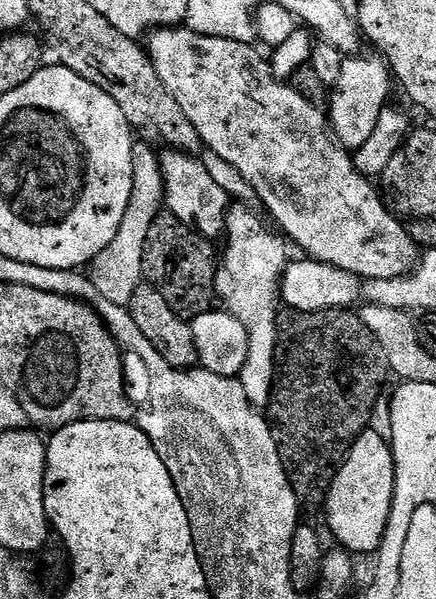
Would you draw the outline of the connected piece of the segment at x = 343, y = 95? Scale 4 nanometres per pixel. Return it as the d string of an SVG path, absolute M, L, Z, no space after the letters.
M373 55L366 59L346 57L343 61L343 73L339 73L336 85L327 95L327 123L334 140L345 149L364 147L369 142L371 133L375 133L375 125L383 119L381 110L389 97L391 72L384 59Z

